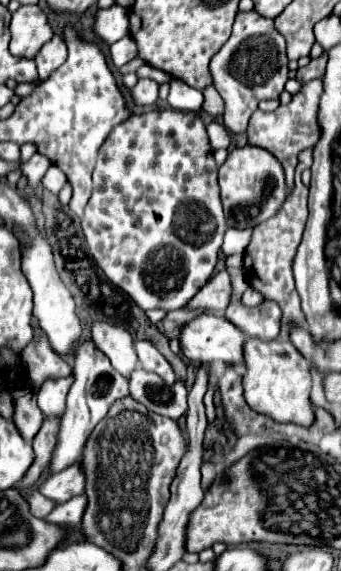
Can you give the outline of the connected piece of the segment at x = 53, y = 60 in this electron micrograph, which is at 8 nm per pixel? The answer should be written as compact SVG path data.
M53 34L51 42L47 42L47 46L43 46L43 50L39 50L39 54L35 56L39 78L45 80L65 60L67 60L67 46L63 42L63 36L61 34Z

